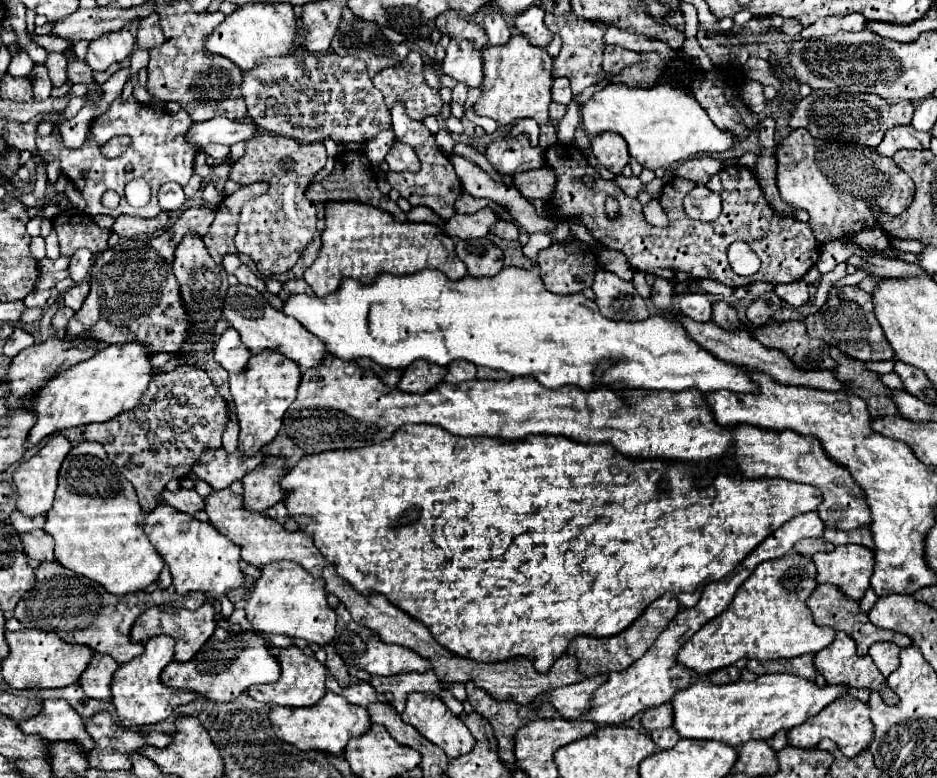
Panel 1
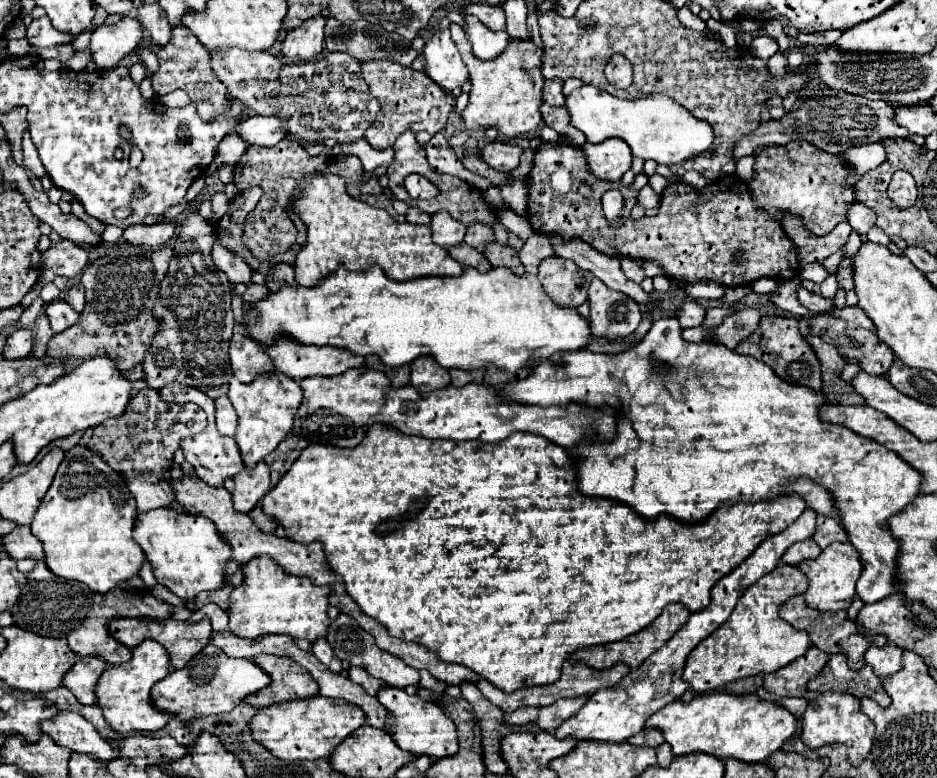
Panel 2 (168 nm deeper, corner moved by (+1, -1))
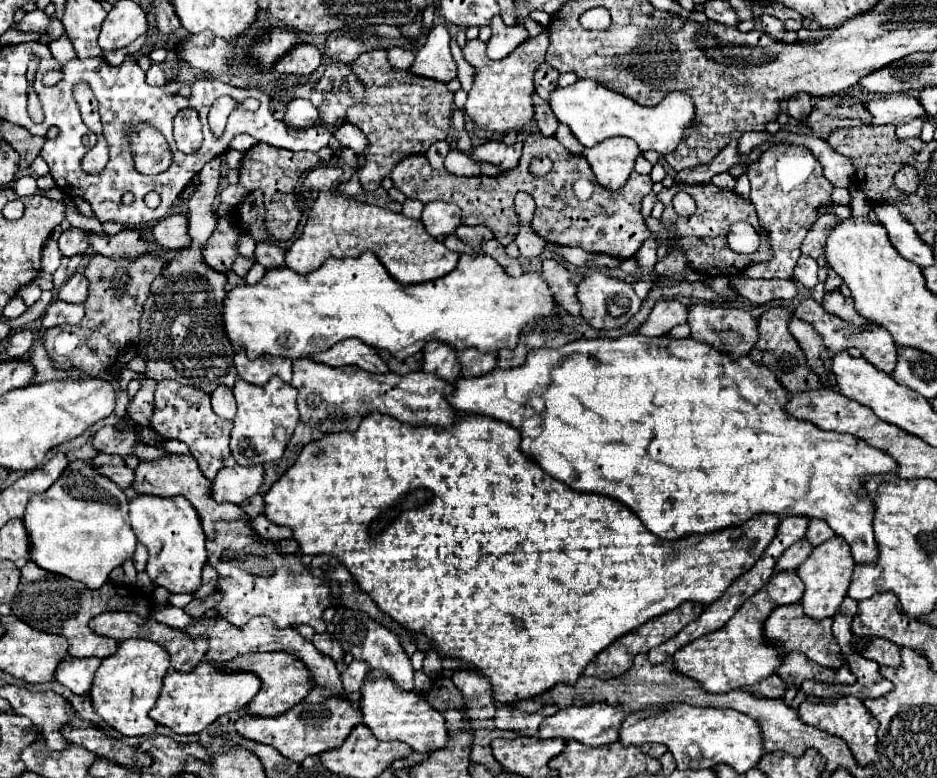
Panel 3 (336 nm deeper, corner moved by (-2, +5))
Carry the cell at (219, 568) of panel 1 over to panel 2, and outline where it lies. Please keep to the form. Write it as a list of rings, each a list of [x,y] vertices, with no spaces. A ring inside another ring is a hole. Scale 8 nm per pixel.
[[[170,507],[138,513],[134,541],[152,563],[158,583],[184,601],[194,599],[202,591],[216,591],[226,585],[226,563],[232,557],[232,547],[216,533],[216,525],[204,517],[180,513]]]

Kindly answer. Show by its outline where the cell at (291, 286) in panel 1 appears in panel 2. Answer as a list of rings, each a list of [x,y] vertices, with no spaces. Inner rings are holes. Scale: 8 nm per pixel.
[[[280,263],[280,265],[274,267],[272,273],[266,275],[266,287],[272,293],[276,293],[284,285],[298,285],[298,283],[294,279],[294,269],[290,265],[286,265],[286,263]]]

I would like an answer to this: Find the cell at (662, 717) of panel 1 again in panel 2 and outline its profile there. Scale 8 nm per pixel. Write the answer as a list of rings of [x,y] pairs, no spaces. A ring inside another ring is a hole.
[[[642,729],[638,735],[628,739],[632,745],[648,745],[648,747],[658,747],[664,741],[664,735],[660,729]]]

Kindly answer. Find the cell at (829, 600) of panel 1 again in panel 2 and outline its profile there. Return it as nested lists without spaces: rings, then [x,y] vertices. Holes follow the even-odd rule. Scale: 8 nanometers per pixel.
[[[796,595],[792,599],[788,599],[782,607],[780,607],[780,617],[786,619],[790,625],[794,625],[796,629],[804,629],[808,631],[810,639],[812,639],[812,645],[822,649],[824,653],[832,655],[832,653],[846,653],[848,655],[848,665],[852,669],[860,669],[864,667],[864,651],[866,647],[870,645],[878,645],[878,647],[884,647],[888,643],[888,639],[884,635],[876,635],[876,637],[868,637],[868,635],[860,635],[856,631],[856,625],[854,621],[848,619],[846,611],[836,611],[836,613],[820,613],[818,609],[812,609],[806,605],[804,597],[802,595]]]

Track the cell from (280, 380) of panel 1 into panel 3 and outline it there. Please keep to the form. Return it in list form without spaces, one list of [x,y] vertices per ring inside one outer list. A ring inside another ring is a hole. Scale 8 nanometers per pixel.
[[[273,377],[265,385],[251,385],[243,379],[237,379],[233,393],[237,399],[237,415],[233,419],[235,427],[231,429],[229,443],[233,459],[243,467],[277,461],[283,455],[299,421],[299,411],[295,403],[297,389],[289,383],[283,383],[279,377]]]

